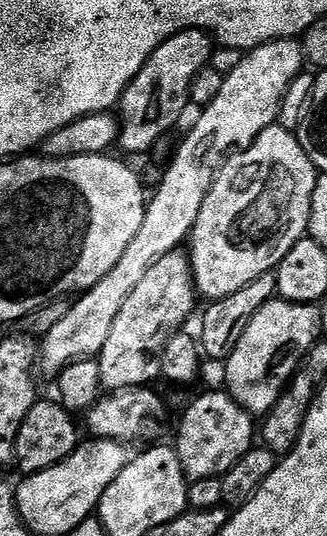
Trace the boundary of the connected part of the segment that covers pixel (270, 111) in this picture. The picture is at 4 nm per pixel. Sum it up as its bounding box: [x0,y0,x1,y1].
[38,38,305,370]

